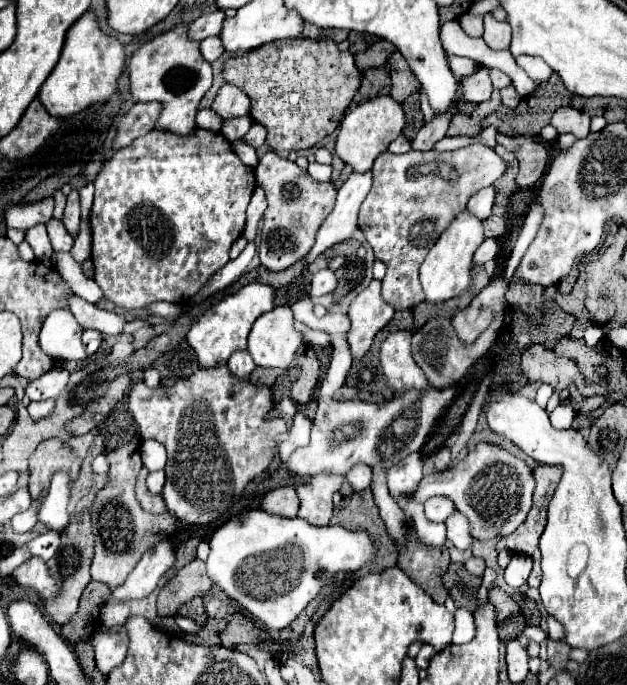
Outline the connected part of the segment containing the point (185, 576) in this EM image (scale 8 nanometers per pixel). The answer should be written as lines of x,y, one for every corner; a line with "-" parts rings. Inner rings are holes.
193,560
183,566
159,592
157,608
161,616
173,616
185,602
211,590
213,580
205,572
205,562

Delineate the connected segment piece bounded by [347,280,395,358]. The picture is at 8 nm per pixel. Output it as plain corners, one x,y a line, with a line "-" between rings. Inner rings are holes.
373,280
369,284
369,288
365,288
363,292
357,294
357,298
353,298
351,306
349,306
349,330
347,330
347,344
349,344
349,350
351,350
351,356
353,358
361,358
373,344
373,338
375,334
387,326
387,322
393,318
395,310
381,298
381,282
379,280

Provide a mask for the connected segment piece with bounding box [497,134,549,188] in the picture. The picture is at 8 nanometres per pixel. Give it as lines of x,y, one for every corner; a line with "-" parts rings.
497,134
497,142
501,146
505,146
507,150
511,150
517,160
519,160
519,174
517,174
517,184
521,188
531,188
535,186
541,176
545,174
547,162
549,162
549,154
545,150
545,146
533,138
525,138
525,136
505,136
505,134

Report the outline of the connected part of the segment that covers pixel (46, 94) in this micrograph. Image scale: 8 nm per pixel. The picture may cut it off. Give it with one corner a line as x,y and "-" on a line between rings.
87,12
67,32
61,58
53,68
53,72
49,74
49,78
43,82
37,98
41,98
45,110
49,110
49,114
53,114
55,118
77,114
91,104
105,102
107,98
111,98
111,94
117,90
117,82
121,78
123,68
125,68
125,50
121,42
113,36
103,34
99,30
97,18
91,12

